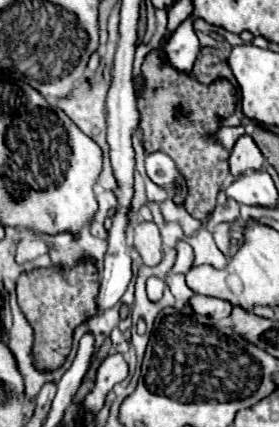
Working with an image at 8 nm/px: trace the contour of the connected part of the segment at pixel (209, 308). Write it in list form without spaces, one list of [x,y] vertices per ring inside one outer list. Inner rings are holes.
[[[194,294],[188,304],[192,306],[192,310],[200,316],[210,316],[210,318],[226,318],[230,316],[230,310],[232,310],[232,304],[230,302],[224,302],[220,298],[210,298],[210,296],[200,296],[200,294]]]

